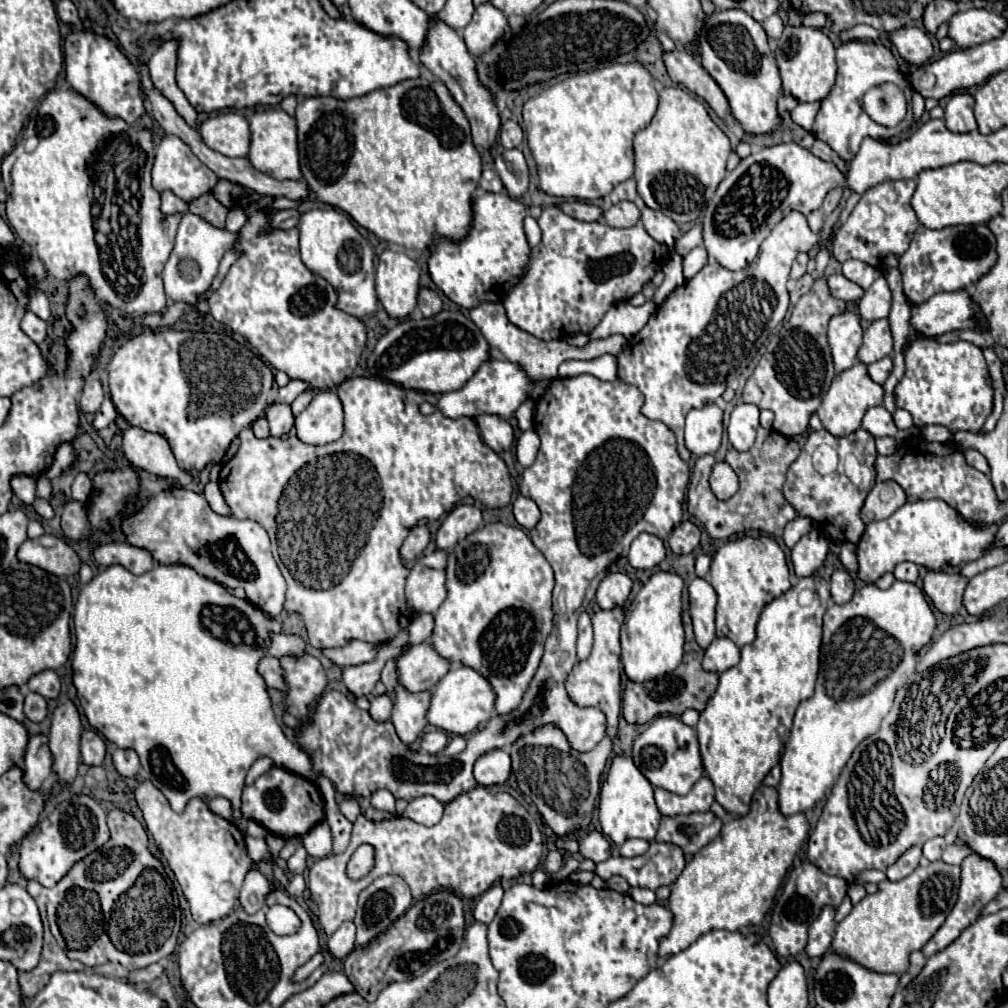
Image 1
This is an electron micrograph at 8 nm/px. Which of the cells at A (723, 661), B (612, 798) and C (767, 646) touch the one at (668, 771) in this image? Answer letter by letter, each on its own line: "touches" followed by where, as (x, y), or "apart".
A: apart
B: touches (641, 771)
C: touches (702, 761)

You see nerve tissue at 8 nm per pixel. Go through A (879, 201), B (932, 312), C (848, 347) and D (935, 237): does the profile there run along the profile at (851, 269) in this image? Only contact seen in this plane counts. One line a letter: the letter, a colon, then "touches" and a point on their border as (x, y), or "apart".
A: touches (863, 262)
B: apart
C: apart
D: apart

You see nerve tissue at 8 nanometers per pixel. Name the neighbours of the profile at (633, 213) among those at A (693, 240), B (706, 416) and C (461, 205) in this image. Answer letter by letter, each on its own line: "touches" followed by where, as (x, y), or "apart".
A: apart
B: apart
C: apart

